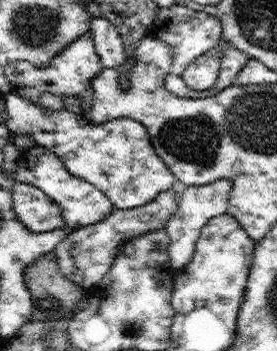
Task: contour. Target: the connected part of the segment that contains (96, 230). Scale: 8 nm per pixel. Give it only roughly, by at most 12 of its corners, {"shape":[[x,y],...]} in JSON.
{"shape":[[182,184],[148,205],[114,209],[53,250],[60,273],[86,290],[111,269],[119,244],[164,228]]}

